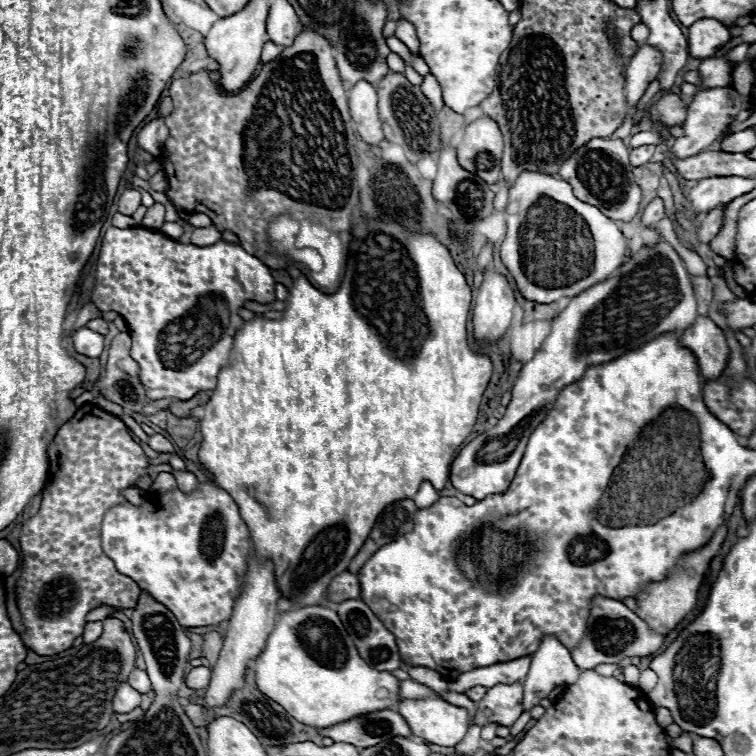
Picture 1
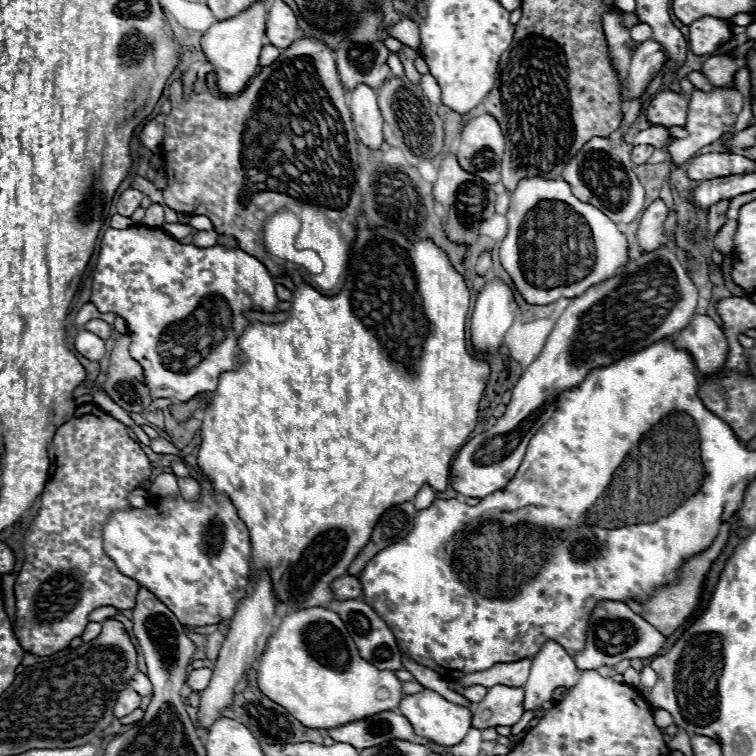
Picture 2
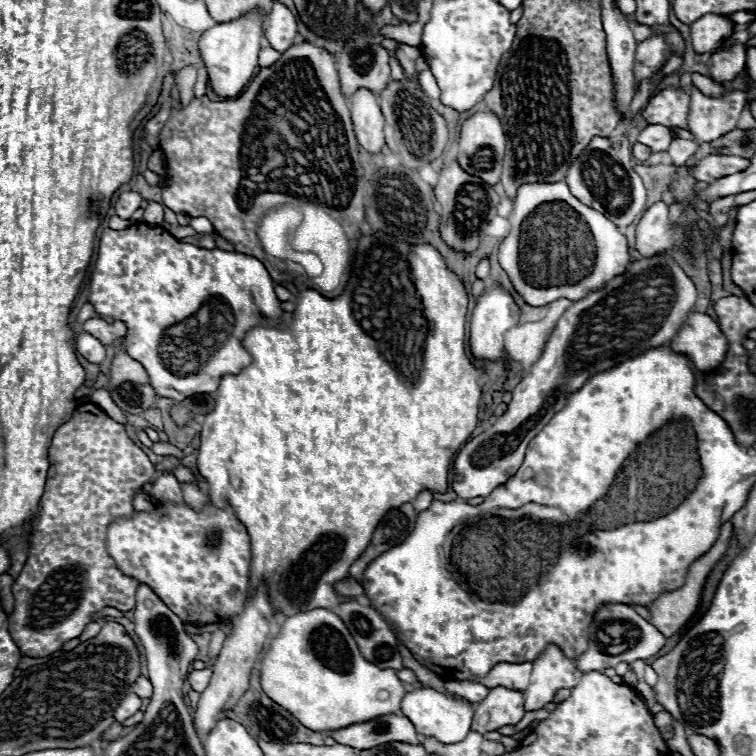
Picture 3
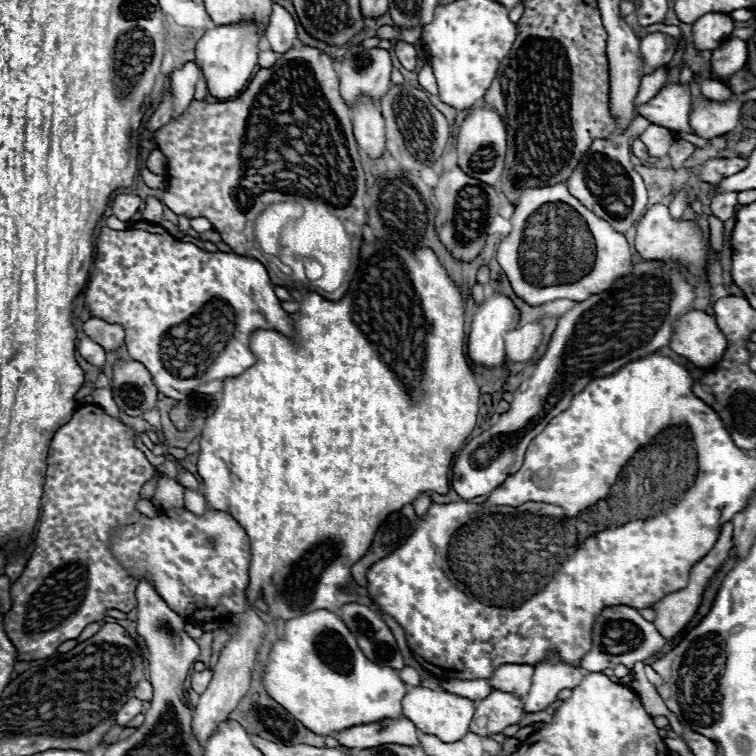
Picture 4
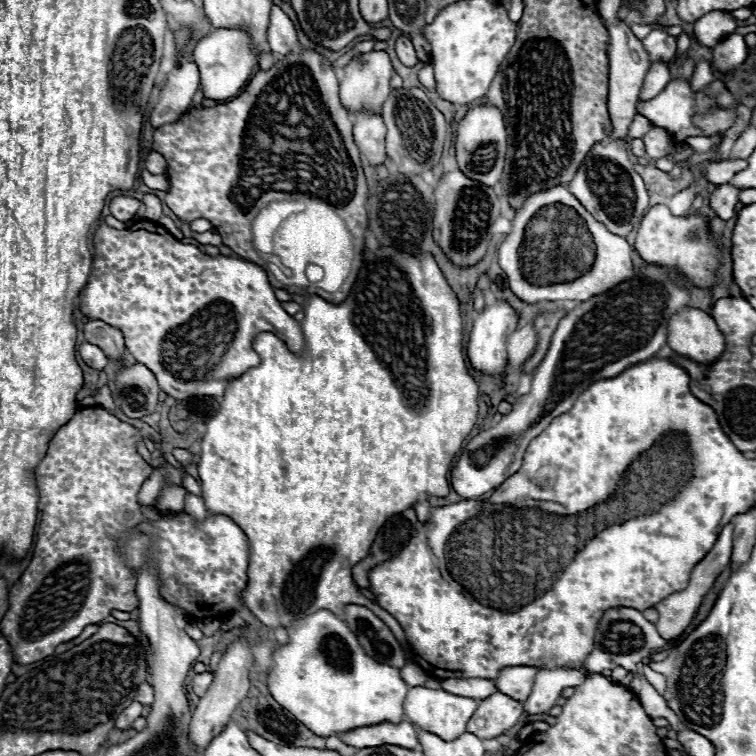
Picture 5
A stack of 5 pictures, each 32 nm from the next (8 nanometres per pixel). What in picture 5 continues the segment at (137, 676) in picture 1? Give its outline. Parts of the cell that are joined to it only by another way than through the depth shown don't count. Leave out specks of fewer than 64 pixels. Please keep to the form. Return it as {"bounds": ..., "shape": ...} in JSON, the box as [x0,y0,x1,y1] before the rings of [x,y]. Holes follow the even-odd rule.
{"bounds":[136,684,154,706],"shape":[[[140,684],[140,686],[138,686],[138,690],[136,690],[136,700],[138,700],[142,706],[152,706],[154,692],[152,692],[150,684]]]}

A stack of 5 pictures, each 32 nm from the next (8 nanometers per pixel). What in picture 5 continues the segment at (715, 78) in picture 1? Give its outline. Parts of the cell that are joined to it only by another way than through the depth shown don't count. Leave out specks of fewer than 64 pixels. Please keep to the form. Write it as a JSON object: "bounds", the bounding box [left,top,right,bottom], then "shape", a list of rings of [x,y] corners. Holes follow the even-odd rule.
{"bounds":[712,34,748,74],"shape":[[[730,34],[718,46],[714,46],[712,66],[716,66],[720,74],[732,72],[746,60],[746,54],[748,54],[748,48],[744,38],[740,34]]]}

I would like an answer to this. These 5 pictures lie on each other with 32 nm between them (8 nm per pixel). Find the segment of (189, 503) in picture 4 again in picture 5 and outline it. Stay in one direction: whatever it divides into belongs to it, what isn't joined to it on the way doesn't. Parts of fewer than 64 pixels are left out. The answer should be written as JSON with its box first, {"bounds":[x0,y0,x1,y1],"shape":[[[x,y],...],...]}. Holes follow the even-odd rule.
{"bounds":[184,494,206,520],"shape":[[[186,494],[186,506],[184,506],[184,512],[188,512],[194,520],[204,520],[204,516],[206,516],[204,500],[202,500],[200,496]]]}

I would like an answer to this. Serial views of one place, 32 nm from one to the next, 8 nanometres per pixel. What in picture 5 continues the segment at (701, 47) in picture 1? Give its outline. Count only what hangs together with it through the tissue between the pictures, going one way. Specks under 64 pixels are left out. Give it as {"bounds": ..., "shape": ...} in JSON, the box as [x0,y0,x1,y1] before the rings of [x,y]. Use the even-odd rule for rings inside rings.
{"bounds":[694,12,738,48],"shape":[[[708,12],[694,24],[694,38],[702,46],[714,48],[718,42],[722,42],[728,34],[732,34],[738,28],[738,20],[730,12]]]}

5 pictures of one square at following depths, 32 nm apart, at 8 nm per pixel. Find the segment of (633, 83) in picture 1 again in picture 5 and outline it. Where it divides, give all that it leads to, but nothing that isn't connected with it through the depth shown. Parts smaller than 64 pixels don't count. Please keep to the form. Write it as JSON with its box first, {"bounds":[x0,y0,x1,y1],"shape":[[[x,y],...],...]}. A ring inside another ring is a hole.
{"bounds":[642,24,676,62],"shape":[[[658,24],[658,26],[642,40],[646,52],[650,54],[650,62],[654,62],[654,60],[672,60],[672,56],[674,56],[674,52],[676,52],[676,38],[670,36],[670,34],[666,32],[666,28],[668,28],[668,26]]]}

